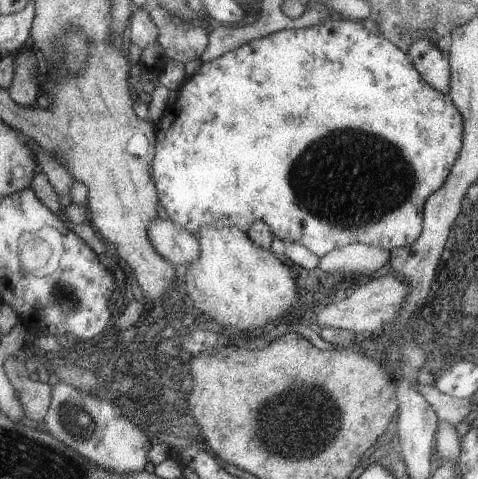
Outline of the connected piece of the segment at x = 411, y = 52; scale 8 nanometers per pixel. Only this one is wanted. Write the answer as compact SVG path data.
M419 38L412 41L406 55L411 59L421 80L447 97L450 77L447 54L433 46L431 40Z

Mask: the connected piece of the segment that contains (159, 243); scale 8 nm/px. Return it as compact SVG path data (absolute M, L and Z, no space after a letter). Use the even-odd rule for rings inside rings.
M158 217L147 224L147 238L153 250L171 265L191 264L199 256L199 244L196 236L173 224L171 220Z

